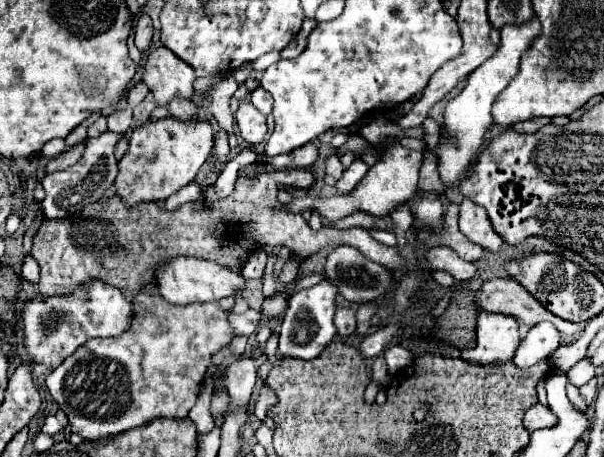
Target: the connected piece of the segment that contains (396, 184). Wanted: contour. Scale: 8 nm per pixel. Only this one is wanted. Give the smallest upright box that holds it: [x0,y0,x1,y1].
[297,143,425,221]

